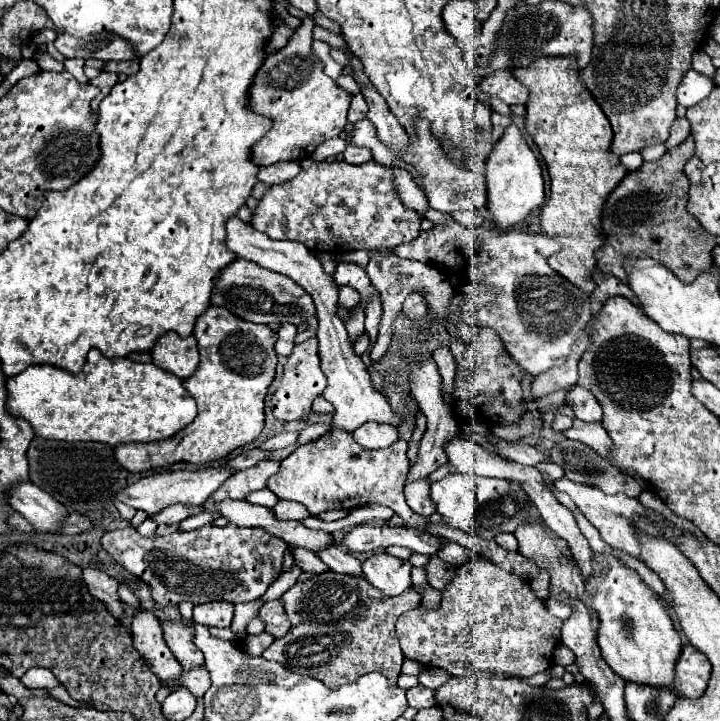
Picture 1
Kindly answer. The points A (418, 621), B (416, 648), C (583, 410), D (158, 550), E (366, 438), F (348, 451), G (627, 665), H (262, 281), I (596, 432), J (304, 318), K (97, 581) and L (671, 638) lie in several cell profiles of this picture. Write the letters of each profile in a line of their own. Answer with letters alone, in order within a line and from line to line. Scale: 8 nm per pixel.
A B
C
D
E
F
G L
H J
I
K

